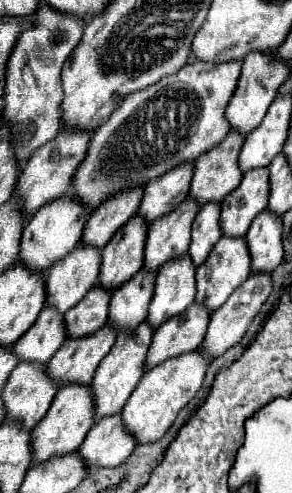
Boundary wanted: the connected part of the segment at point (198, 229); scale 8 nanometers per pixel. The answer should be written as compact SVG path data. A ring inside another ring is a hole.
M206 204L206 208L200 208L192 224L192 244L188 252L196 266L200 266L206 260L206 256L222 236L218 228L218 208L220 204Z

